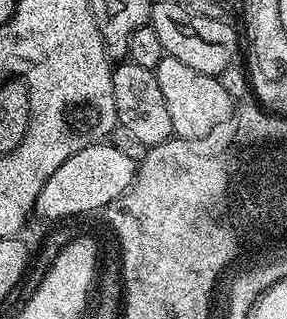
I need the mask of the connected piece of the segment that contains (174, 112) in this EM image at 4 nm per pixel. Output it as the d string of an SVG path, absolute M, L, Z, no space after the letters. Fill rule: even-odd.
M163 56L161 63L155 68L155 78L161 86L161 95L165 98L165 107L169 107L169 119L173 119L172 134L176 137L183 137L186 140L203 137L215 124L221 123L233 110L233 98L225 87L221 87L218 76L210 77L201 71L193 71L193 67L181 63L181 59Z

